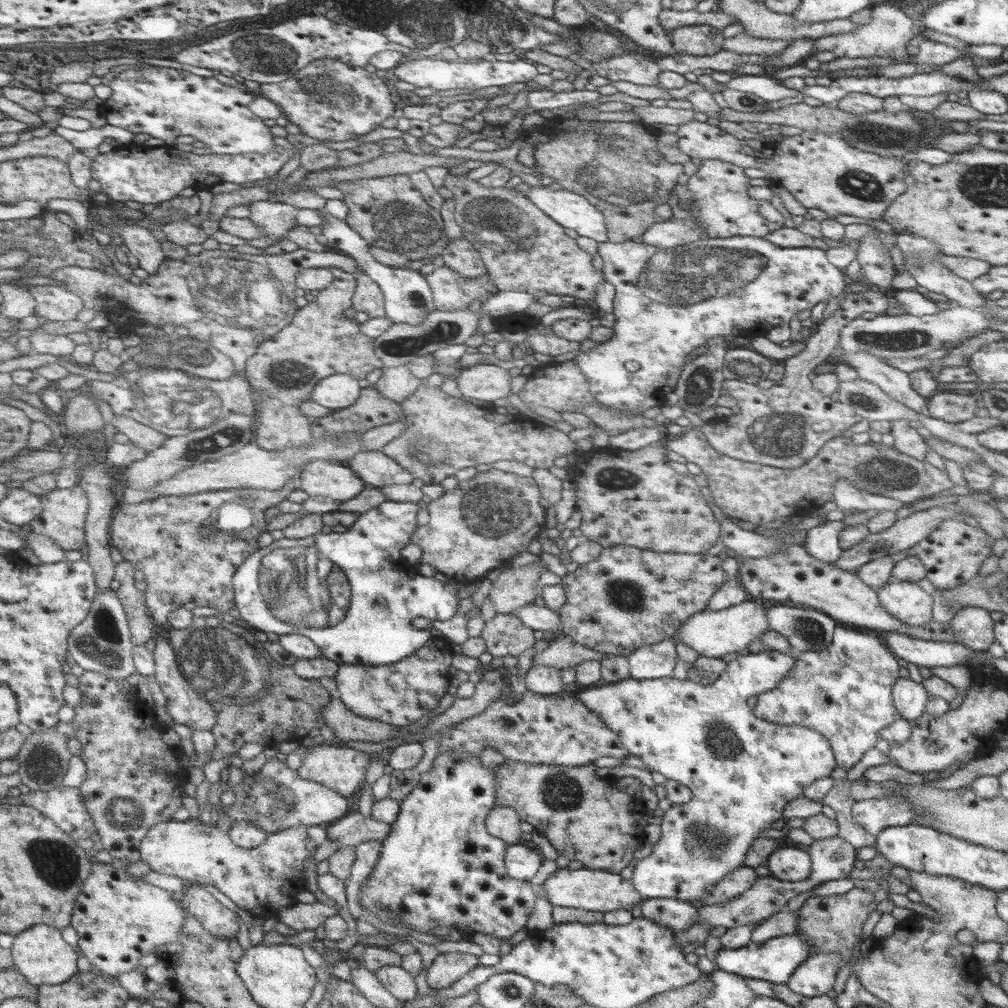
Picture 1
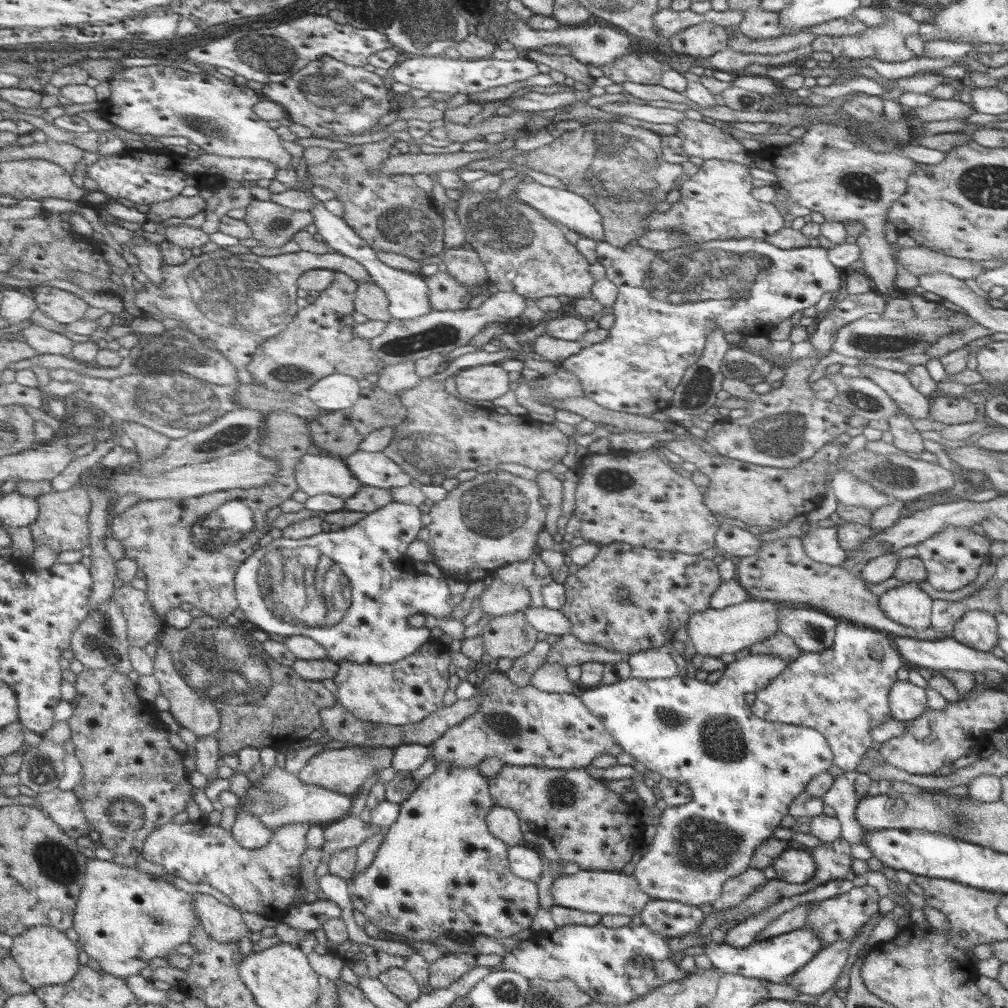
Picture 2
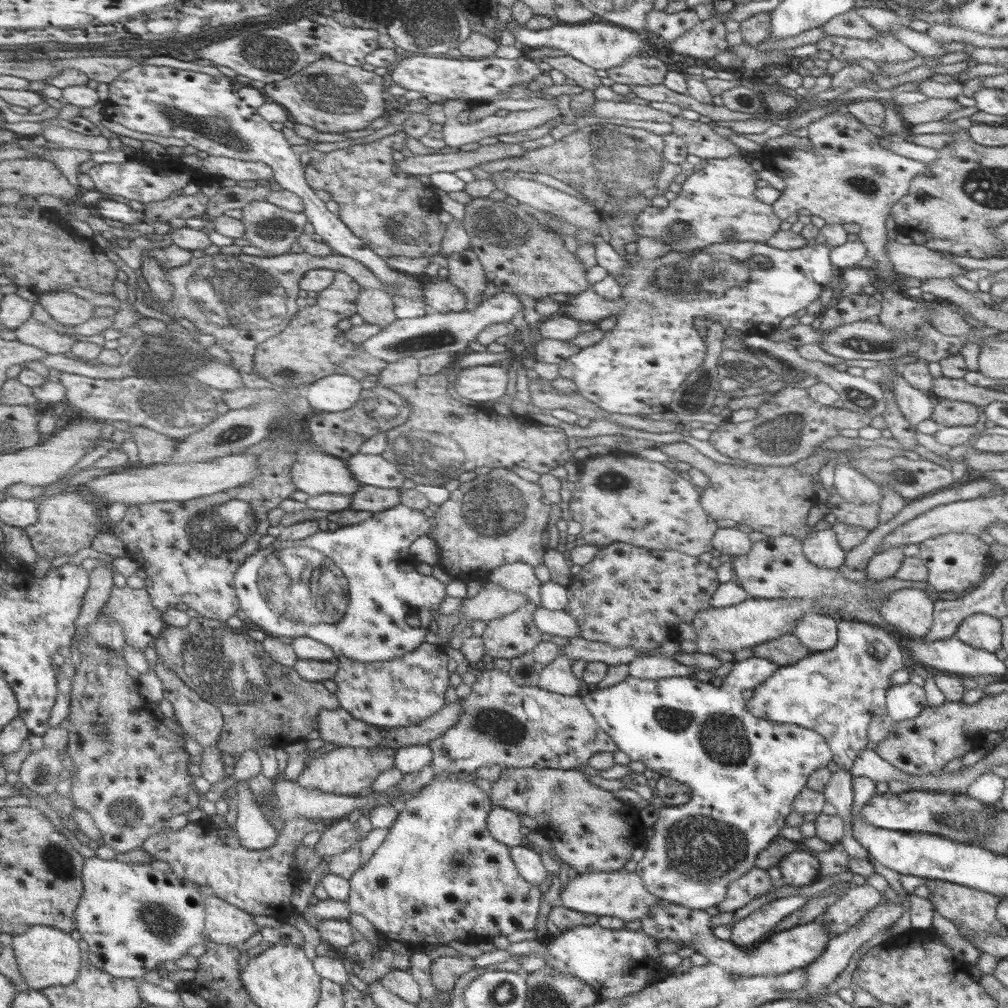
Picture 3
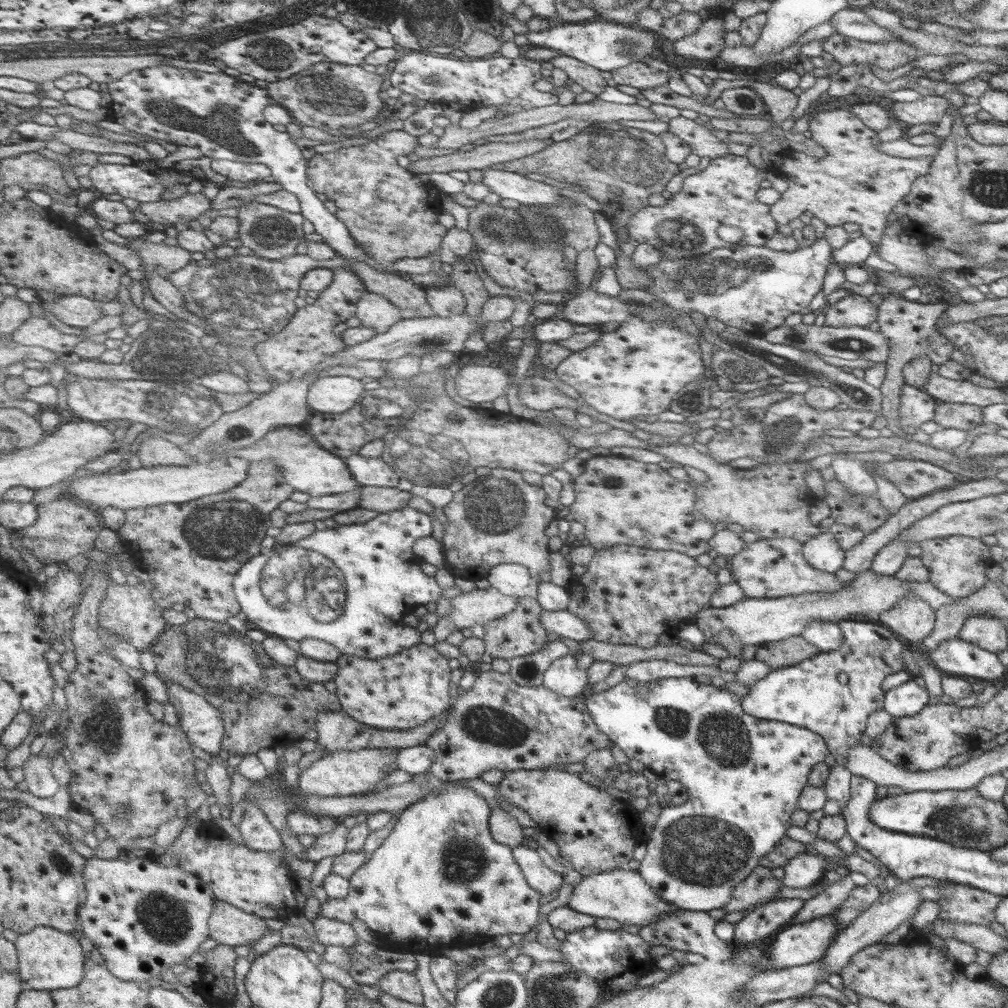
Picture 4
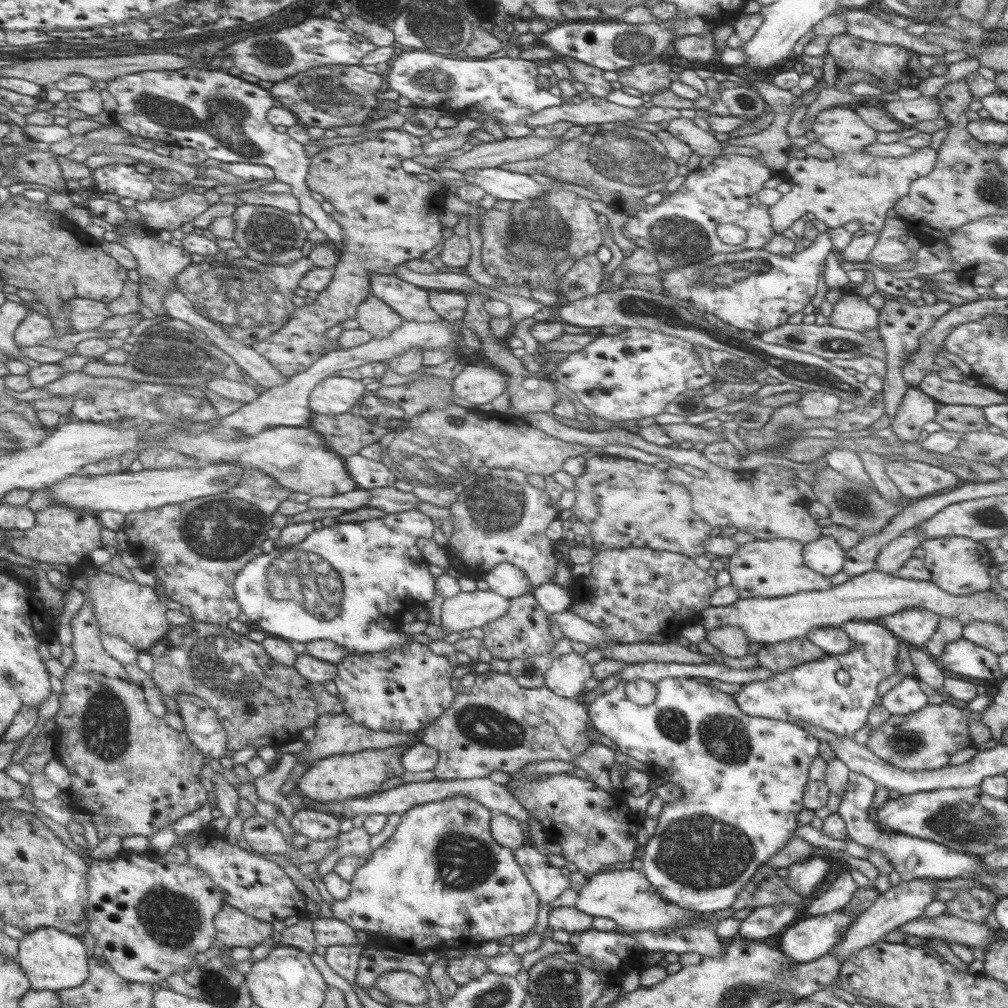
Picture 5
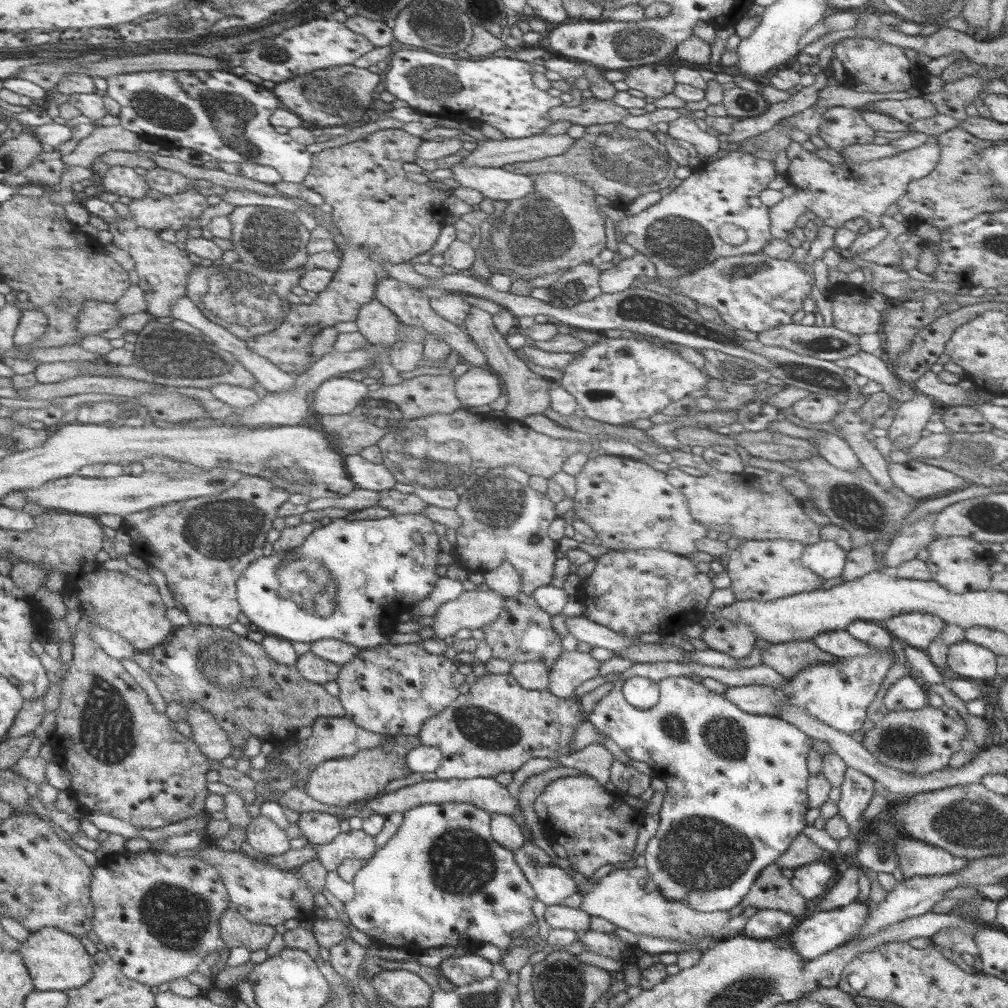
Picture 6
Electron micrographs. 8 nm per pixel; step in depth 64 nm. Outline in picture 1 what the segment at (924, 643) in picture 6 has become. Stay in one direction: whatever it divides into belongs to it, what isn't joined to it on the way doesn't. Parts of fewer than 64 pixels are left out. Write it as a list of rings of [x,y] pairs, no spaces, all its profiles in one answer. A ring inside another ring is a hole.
[[[893,579],[876,590],[886,612],[898,620],[914,626],[922,626],[933,620],[933,597],[916,583]]]

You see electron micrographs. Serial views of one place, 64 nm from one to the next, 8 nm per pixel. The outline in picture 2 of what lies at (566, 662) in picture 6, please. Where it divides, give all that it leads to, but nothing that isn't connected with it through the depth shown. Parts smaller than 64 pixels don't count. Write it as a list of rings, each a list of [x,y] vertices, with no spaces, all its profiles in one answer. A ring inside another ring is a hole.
[[[542,663],[529,684],[540,691],[558,694],[570,694],[574,688],[574,683],[568,680],[566,667],[560,663]]]

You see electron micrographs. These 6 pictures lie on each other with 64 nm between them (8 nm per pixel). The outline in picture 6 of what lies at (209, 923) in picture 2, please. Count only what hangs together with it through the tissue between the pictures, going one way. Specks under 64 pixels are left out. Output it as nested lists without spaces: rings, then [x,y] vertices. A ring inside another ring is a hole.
[[[232,903],[221,916],[221,937],[224,946],[230,949],[244,946],[250,952],[267,950],[274,934],[273,926],[246,920]]]

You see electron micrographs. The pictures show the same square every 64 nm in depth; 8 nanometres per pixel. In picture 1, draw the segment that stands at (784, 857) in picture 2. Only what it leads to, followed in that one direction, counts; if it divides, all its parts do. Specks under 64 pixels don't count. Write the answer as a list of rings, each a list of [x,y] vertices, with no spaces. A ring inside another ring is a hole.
[[[785,846],[768,858],[766,866],[772,877],[786,882],[807,880],[812,872],[812,858],[809,852],[802,852],[797,847]]]

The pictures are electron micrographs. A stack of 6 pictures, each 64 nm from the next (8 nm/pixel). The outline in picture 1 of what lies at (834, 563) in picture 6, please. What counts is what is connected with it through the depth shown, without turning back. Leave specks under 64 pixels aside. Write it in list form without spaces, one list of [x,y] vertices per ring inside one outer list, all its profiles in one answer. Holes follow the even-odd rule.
[[[827,521],[809,530],[802,544],[818,560],[832,564],[844,551],[840,545],[840,535],[845,527],[842,521]]]

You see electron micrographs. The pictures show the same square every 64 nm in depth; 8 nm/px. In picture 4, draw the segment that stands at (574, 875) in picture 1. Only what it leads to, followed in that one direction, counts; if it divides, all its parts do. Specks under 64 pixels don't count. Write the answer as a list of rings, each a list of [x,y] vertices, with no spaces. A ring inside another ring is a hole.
[[[627,867],[604,872],[598,875],[586,876],[573,888],[568,907],[576,912],[586,913],[597,918],[606,917],[618,920],[626,926],[648,926],[658,922],[664,914],[674,914],[677,907],[662,900],[661,896],[650,888],[649,883],[638,871]]]

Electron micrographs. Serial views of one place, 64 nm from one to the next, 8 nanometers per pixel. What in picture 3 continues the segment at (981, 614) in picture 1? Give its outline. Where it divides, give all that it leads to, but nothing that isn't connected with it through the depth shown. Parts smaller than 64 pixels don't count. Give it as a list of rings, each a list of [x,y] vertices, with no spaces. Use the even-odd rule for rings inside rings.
[[[972,614],[964,618],[954,636],[974,648],[995,653],[1002,649],[1002,621],[989,614]]]

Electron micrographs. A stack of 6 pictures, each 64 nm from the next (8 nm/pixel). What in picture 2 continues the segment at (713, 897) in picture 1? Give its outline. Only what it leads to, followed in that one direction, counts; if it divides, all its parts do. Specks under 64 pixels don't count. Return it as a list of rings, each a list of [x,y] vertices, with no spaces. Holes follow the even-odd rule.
[[[748,868],[742,875],[730,878],[722,887],[720,898],[711,903],[713,910],[726,910],[740,904],[758,888],[762,888],[766,880],[763,872],[756,868]]]

